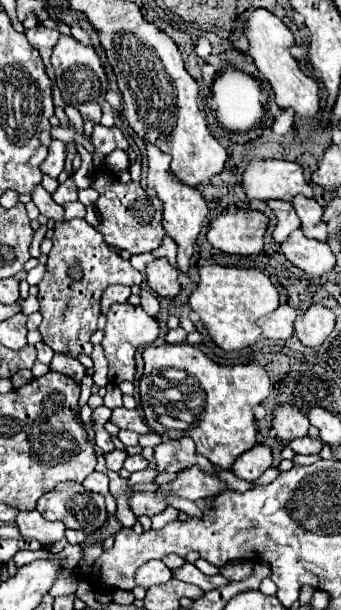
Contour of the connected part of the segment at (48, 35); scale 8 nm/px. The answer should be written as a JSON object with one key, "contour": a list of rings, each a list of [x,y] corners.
{"contour":[[[36,25],[36,27],[32,27],[32,29],[26,31],[26,37],[40,51],[44,67],[46,67],[46,73],[54,81],[54,71],[50,69],[50,55],[52,55],[52,47],[56,45],[60,33],[56,29],[48,29],[44,25]]]}

